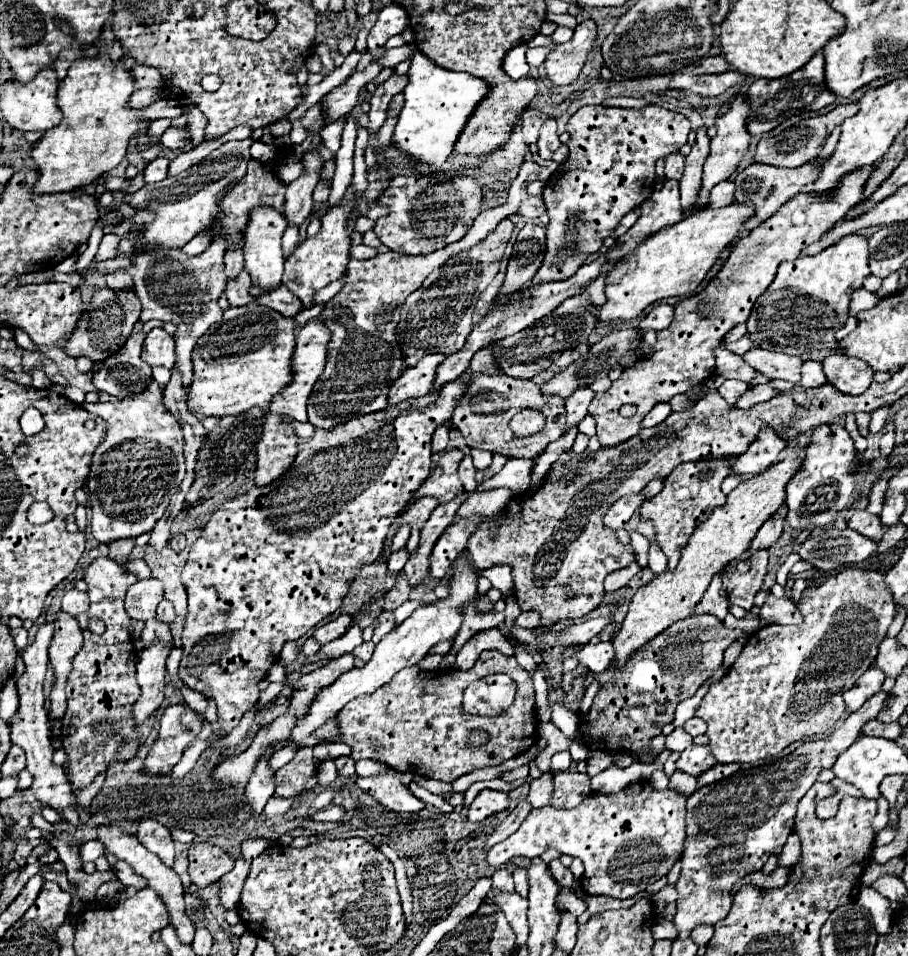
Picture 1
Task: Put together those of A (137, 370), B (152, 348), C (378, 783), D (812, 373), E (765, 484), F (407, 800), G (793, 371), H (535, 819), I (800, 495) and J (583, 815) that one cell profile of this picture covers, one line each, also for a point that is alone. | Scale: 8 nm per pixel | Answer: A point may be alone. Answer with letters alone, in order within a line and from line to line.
A
B
C F
D
E
G
H J
I

